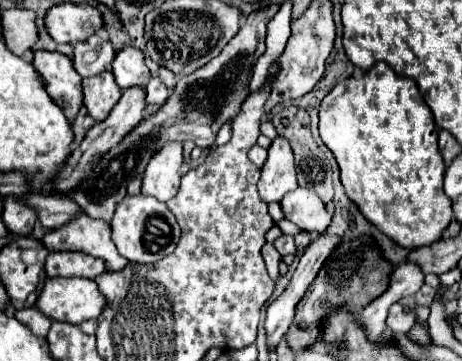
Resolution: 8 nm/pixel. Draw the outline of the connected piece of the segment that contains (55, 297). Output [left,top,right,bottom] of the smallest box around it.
[35,277,107,325]

